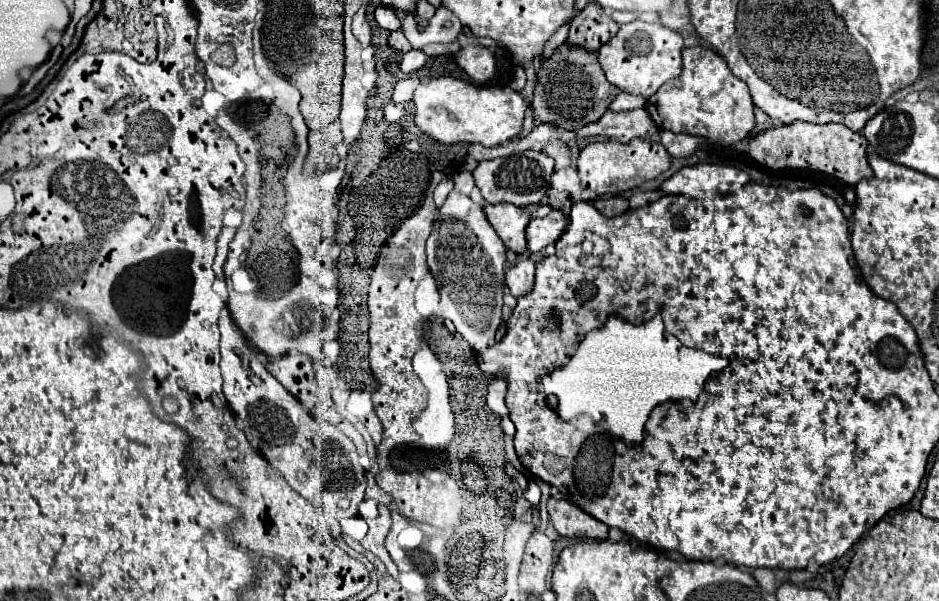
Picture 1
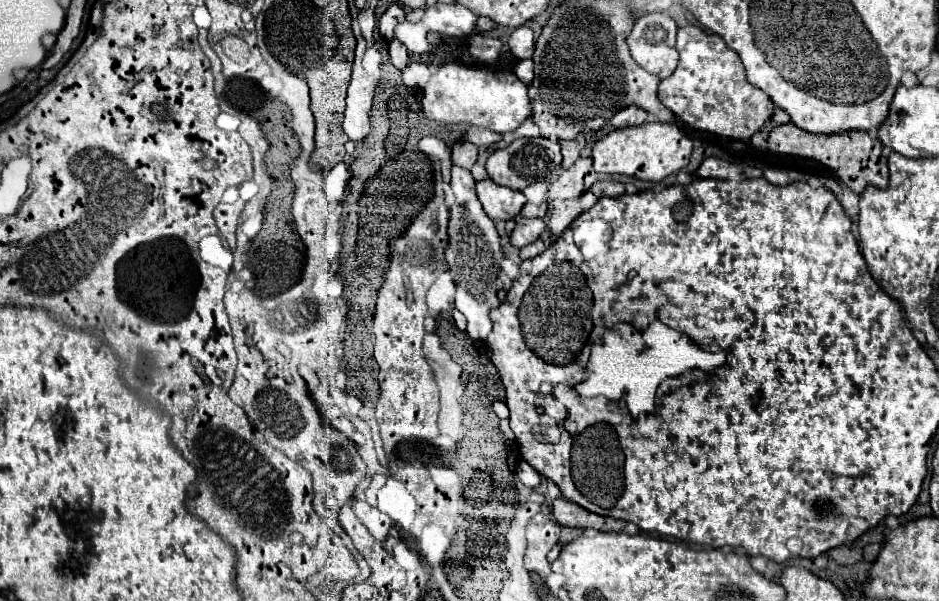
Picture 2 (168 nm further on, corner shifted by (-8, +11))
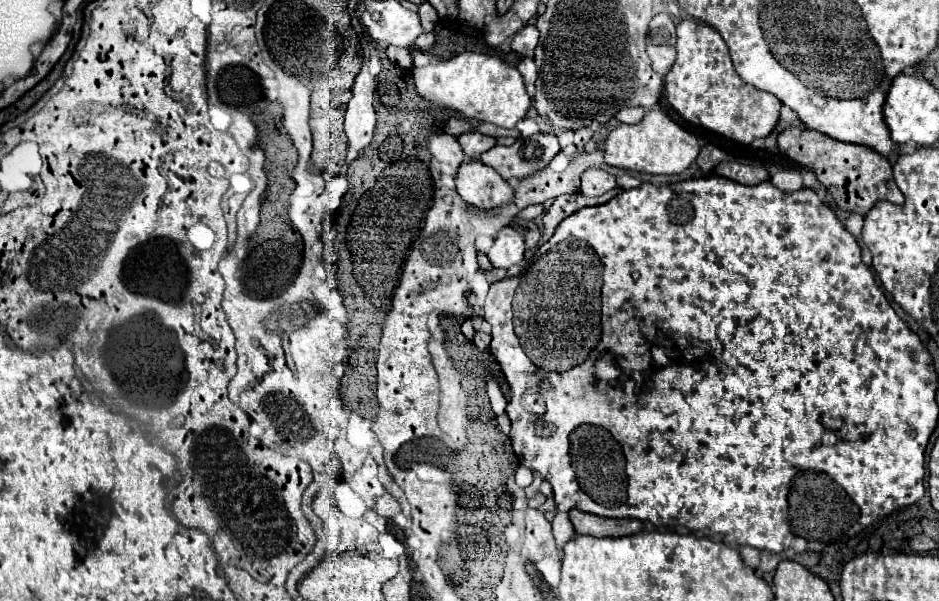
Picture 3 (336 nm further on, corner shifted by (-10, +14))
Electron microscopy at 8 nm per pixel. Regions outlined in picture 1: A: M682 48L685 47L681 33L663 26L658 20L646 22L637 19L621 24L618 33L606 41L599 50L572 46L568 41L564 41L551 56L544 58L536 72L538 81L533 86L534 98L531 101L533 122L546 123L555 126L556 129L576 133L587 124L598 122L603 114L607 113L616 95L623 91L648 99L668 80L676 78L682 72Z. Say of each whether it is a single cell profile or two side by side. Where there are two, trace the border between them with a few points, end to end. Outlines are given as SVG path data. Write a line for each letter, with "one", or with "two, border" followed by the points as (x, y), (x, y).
A: two, border (599, 50), (597, 60), (601, 65), (603, 74), (613, 85), (622, 91)

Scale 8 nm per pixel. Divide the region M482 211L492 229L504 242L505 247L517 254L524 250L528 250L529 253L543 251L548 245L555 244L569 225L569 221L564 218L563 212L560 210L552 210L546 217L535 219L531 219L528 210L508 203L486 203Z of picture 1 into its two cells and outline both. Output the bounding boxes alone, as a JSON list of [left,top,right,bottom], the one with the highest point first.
[[482,203,531,254],[526,210,569,253]]

